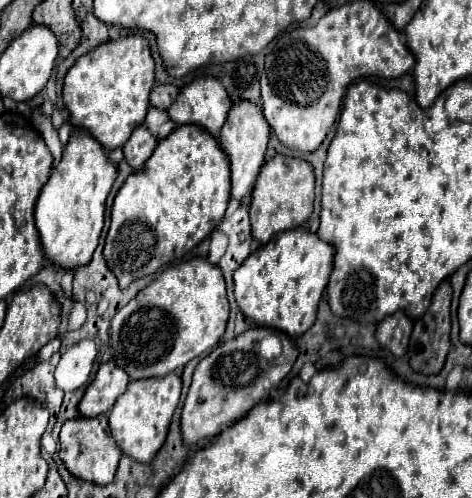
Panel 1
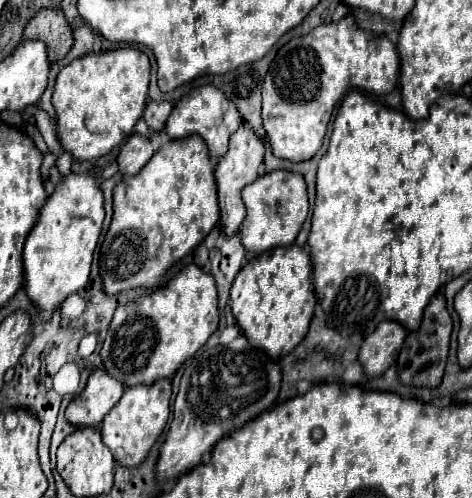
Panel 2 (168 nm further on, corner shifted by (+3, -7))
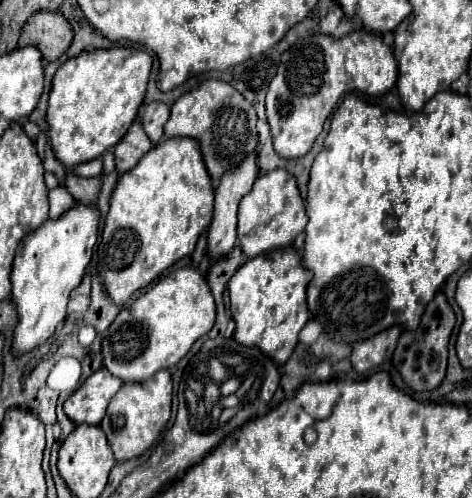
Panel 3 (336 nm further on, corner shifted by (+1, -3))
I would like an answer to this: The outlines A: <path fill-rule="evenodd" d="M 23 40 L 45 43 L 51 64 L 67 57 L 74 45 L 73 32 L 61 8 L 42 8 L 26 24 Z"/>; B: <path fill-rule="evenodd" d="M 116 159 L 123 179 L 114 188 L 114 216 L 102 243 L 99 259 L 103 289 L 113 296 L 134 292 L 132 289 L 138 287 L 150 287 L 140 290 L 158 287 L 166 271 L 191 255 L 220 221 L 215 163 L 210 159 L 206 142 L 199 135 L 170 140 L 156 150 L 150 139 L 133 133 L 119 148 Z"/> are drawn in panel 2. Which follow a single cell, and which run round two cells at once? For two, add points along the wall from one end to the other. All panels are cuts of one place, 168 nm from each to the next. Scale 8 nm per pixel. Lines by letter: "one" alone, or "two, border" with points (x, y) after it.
A: one
B: two, border (155, 149), (153, 155), (141, 169), (135, 174), (123, 176)

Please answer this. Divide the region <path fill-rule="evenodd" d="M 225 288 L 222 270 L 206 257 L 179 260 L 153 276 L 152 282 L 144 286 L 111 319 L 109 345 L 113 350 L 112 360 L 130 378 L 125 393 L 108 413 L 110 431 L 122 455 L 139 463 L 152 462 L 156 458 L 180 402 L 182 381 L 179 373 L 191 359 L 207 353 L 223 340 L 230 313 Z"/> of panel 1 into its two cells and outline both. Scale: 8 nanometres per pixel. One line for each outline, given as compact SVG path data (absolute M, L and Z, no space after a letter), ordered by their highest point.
M206 257L174 262L164 271L153 276L152 282L117 311L111 319L109 345L113 350L115 364L123 368L130 381L162 377L171 372L180 373L196 356L203 355L223 340L229 302L222 270Z
M179 373L130 381L125 393L108 413L113 439L122 455L139 463L152 462L167 438L173 413L180 402L182 381Z

